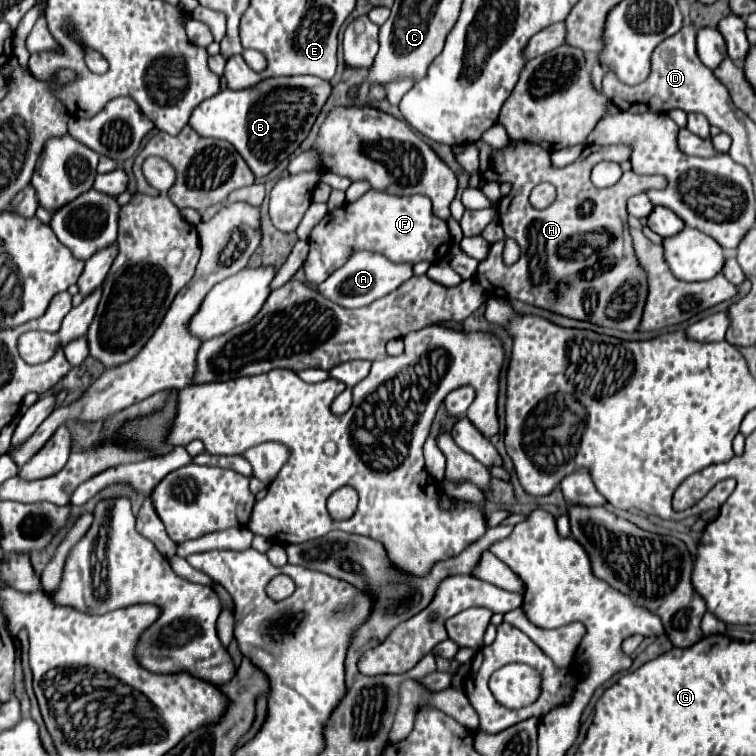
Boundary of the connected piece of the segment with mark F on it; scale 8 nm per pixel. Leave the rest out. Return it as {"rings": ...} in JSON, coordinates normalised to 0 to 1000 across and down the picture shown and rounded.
{"rings":[[[489,249],[471,267],[455,270],[452,275],[434,280],[413,302],[410,336],[407,336],[407,344],[402,349],[407,376],[410,378],[426,376],[442,357],[447,357],[447,352],[452,352],[460,344],[466,331],[500,333],[500,336],[508,336],[519,347],[545,347],[545,349],[550,349],[556,344],[566,344],[569,348],[577,348],[577,344],[585,344],[595,331],[595,307],[593,307],[593,296],[571,283],[569,262],[563,262],[563,259],[519,259],[519,257]]]}

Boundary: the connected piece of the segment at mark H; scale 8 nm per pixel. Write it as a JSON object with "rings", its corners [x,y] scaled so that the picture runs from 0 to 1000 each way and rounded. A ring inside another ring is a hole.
{"rings":[[[632,185],[630,193],[636,234],[643,220],[640,212],[646,212],[640,228],[644,234],[648,222],[651,229],[664,233],[661,241],[677,243],[677,254],[659,267],[661,296],[669,315],[683,317],[688,325],[685,347],[669,352],[664,344],[667,317],[651,323],[646,341],[635,347],[630,360],[630,370],[638,381],[651,392],[690,397],[749,421],[778,423],[799,434],[839,439],[849,421],[857,376],[852,357],[839,341],[828,294],[828,267],[839,257],[849,257],[862,249],[881,249],[881,235],[825,230],[807,249],[786,249],[780,241],[780,225],[786,217],[796,212],[831,212],[833,198],[828,193],[775,193],[762,214],[743,222],[730,220],[728,201],[704,188],[675,185],[675,190],[664,198],[656,198],[638,185]],[[714,241],[728,241],[738,251],[735,267],[720,278],[704,275],[698,267],[704,246]]]}

